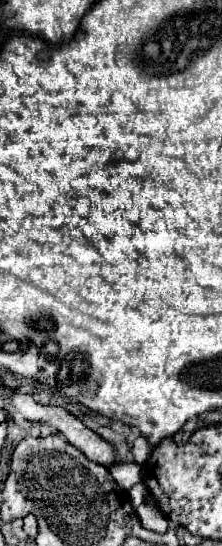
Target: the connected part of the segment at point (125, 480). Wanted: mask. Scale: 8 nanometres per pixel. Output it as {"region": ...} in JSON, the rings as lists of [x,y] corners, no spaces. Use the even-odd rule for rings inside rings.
{"region":[[[114,461],[108,471],[114,477],[114,481],[118,485],[122,485],[122,489],[126,489],[126,491],[132,489],[136,483],[142,483],[142,467],[138,463]]]}

